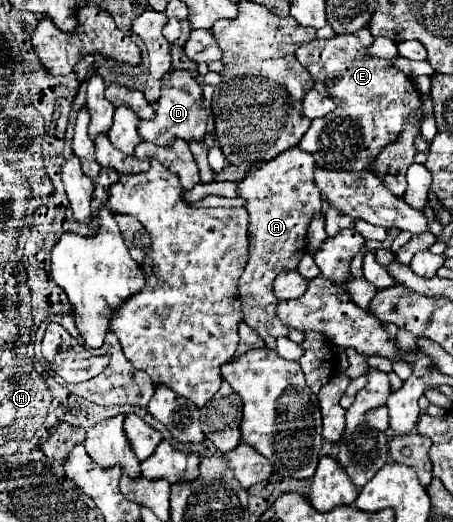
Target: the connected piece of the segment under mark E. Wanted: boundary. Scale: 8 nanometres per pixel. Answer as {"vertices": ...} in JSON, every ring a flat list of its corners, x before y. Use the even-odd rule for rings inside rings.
{"vertices":[[368,28,354,34,334,34,326,40,312,40,296,50,298,62,310,72,314,88,336,102,336,110,324,118,312,120,312,126,298,148,312,154,318,168,324,170,370,170,374,158,390,142,396,142,408,118,420,106,420,94,412,80,388,60,368,54,374,36]]}

